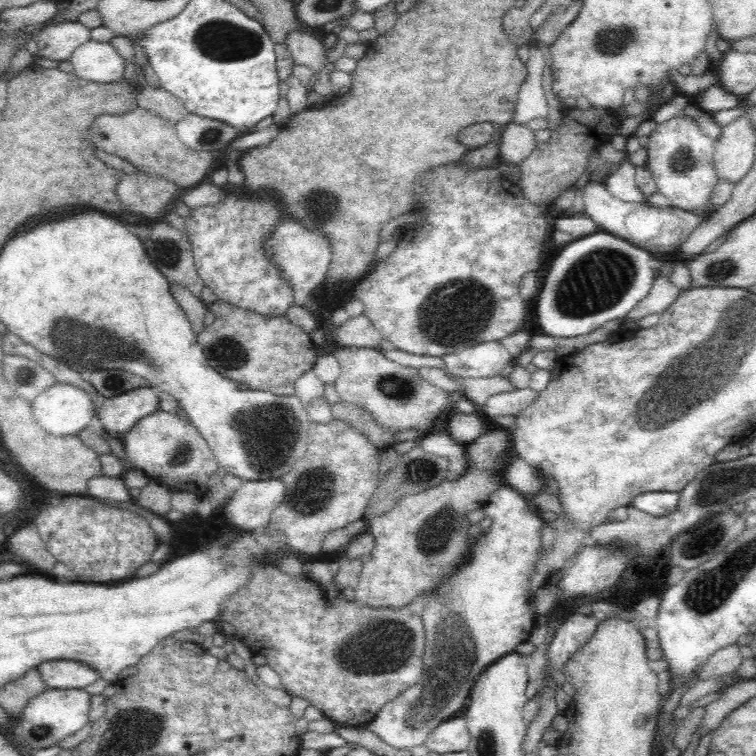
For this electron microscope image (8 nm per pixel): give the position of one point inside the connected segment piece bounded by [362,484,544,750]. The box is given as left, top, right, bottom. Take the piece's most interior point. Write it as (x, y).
(479, 612)

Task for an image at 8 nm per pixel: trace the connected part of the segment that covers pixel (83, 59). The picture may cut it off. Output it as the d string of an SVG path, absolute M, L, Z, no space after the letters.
M89 39L72 53L74 75L90 82L109 83L125 76L124 59L106 42Z

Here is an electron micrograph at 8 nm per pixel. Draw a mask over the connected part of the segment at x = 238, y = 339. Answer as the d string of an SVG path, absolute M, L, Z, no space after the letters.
M218 299L217 305L210 305L208 310L216 316L214 323L197 333L198 343L202 345L206 359L218 373L257 391L268 391L278 396L292 396L295 394L295 380L303 372L312 369L318 355L322 352L317 349L311 335L304 332L299 326L292 324L285 316L263 316L254 312L242 311Z

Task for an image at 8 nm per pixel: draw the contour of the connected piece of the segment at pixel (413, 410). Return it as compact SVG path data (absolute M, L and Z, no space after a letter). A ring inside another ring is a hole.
M332 346L327 348L326 352L332 353L338 363L340 363L340 374L336 377L334 382L335 390L339 401L344 400L350 402L354 406L366 408L368 412L375 418L375 421L383 428L389 428L394 432L400 432L406 429L414 429L415 438L424 438L424 436L432 432L432 425L439 421L439 424L444 424L444 418L448 418L452 412L449 410L449 392L432 385L425 379L418 375L418 368L408 368L388 360L383 354L377 350L364 347L350 347L350 346ZM382 384L390 384L390 390L384 390Z

